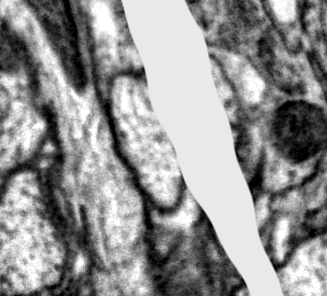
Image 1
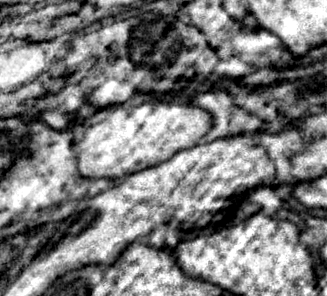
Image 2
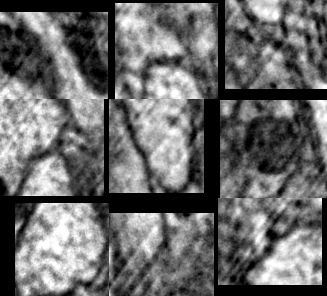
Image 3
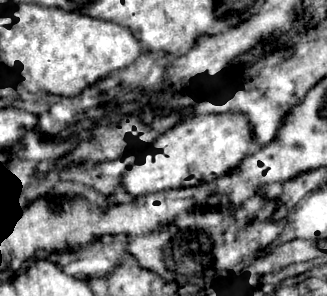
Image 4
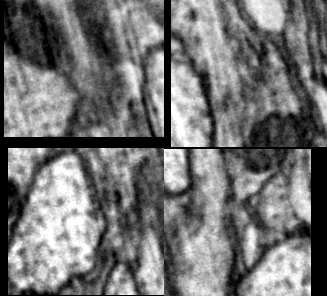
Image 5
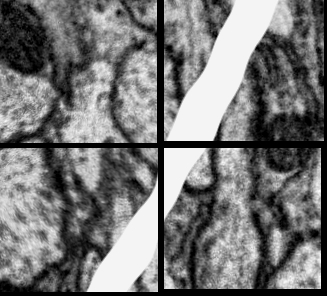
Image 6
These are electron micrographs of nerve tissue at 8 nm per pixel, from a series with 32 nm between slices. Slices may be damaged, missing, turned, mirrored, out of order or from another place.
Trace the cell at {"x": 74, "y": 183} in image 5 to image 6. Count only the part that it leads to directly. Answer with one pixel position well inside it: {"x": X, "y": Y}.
{"x": 12, "y": 214}

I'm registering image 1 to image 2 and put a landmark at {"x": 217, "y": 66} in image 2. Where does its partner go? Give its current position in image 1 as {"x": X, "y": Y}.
{"x": 265, "y": 196}

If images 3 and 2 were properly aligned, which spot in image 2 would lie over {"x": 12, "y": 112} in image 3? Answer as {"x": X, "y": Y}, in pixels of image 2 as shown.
{"x": 138, "y": 295}

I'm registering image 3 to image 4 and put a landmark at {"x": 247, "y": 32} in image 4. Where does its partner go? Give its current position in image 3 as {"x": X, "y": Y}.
{"x": 62, "y": 57}

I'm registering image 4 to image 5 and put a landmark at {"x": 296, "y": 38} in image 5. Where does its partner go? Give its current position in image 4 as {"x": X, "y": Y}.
{"x": 292, "y": 252}

